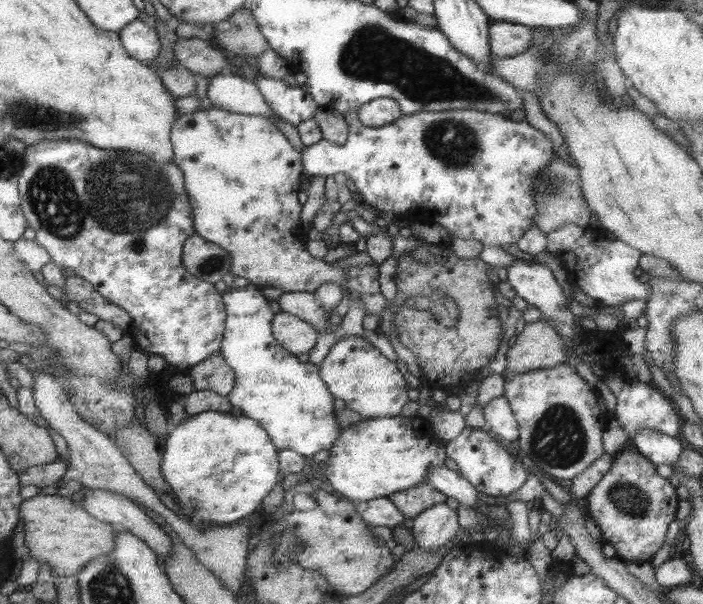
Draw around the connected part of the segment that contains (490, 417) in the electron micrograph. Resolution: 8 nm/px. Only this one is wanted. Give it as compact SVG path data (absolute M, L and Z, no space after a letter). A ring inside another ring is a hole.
M504 395L492 399L483 409L489 430L507 442L518 440L521 428L518 427L516 416L510 406L509 399Z

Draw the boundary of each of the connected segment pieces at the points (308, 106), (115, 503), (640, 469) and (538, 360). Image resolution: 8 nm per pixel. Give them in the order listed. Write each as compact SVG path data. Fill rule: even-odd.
M260 76L256 84L273 112L295 127L312 119L319 110L313 95L302 87L291 87L280 79L267 76Z
M82 487L81 489L82 492L84 492L81 504L83 504L85 509L88 510L94 518L100 519L102 522L110 523L118 529L134 533L138 538L144 540L150 548L155 550L158 558L160 558L161 564L163 564L163 560L171 551L170 537L136 502L124 495L118 494L116 491L89 489L86 487Z
M636 447L629 448L629 450L622 449L614 456L614 459L609 471L585 496L587 512L601 530L602 540L616 549L617 558L624 563L650 563L652 556L662 548L662 544L666 540L670 522L676 518L676 510L678 510L676 488L672 482L668 482L666 478L658 475L656 465L642 456Z
M539 318L527 324L506 352L506 374L547 369L565 362L566 344L550 323Z

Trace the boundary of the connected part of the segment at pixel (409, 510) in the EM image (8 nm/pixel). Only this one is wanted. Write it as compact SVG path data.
M424 482L408 490L391 494L389 499L404 516L413 519L434 505L446 502L447 497L442 494L442 491L437 491L430 484Z

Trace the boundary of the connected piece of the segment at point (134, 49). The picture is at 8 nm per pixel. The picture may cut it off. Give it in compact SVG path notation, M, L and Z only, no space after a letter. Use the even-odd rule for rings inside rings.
M142 20L129 22L119 34L130 58L145 62L155 59L161 53L161 42L158 42L156 29L148 28Z

